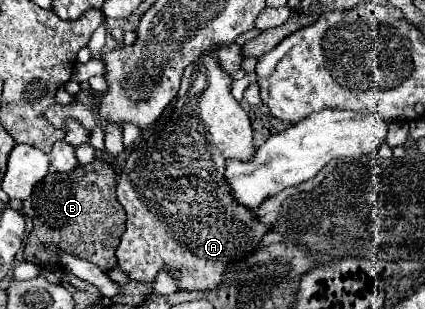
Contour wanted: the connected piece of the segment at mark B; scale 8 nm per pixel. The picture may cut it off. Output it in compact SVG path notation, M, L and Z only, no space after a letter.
M97 153L85 167L75 167L67 173L49 173L37 183L33 195L23 201L23 213L33 221L33 229L25 245L25 261L41 269L63 271L61 261L45 253L45 247L59 247L67 255L85 259L103 271L115 267L115 249L125 233L125 211L115 197L115 165L105 153Z

